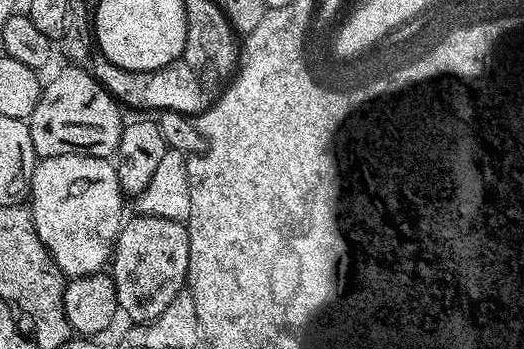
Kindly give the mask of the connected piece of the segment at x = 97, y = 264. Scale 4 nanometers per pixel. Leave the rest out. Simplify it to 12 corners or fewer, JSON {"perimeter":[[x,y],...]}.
{"perimeter":[[42,157],[29,197],[66,278],[110,264],[123,224],[112,160]]}

